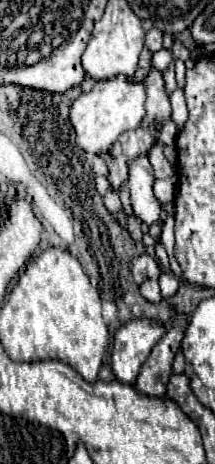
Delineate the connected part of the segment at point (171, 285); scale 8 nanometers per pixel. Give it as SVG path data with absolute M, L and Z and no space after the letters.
M161 273L159 277L159 287L161 287L161 295L167 299L171 295L175 295L177 287L179 287L179 279L173 273Z

